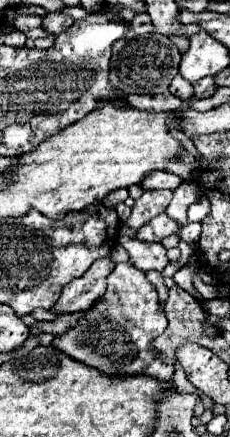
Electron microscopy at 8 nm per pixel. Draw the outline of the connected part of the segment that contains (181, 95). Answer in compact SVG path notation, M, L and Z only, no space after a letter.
M177 74L177 76L173 78L173 82L171 82L171 86L169 86L169 92L173 92L173 94L175 94L179 100L183 100L183 102L195 100L193 86L191 86L189 82L185 82L185 80L181 78L181 74Z

